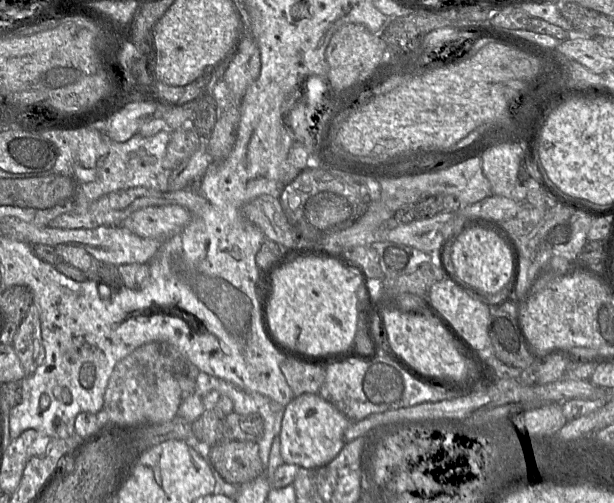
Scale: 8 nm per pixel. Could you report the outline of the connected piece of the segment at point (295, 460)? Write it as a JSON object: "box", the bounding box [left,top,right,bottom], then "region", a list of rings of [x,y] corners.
{"box":[278,393,350,469],"region":[[[319,393],[295,396],[284,409],[278,434],[284,463],[309,469],[328,464],[345,445],[344,433],[349,424],[350,420]]]}

